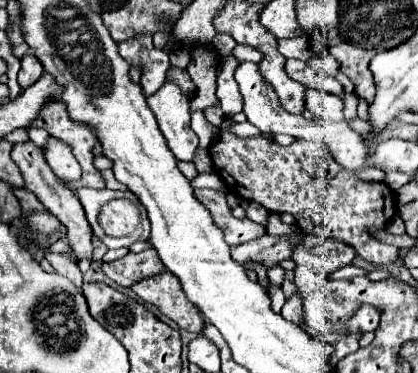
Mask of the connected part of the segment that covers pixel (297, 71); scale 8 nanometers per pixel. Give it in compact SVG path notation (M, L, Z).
M287 60L285 72L287 72L289 78L293 78L295 82L299 82L299 84L303 84L303 86L307 86L307 88L327 90L327 92L337 94L337 96L343 94L343 86L341 86L335 78L327 76L327 74L321 72L321 70L315 70L315 68L311 68L311 66L303 64L301 60Z

